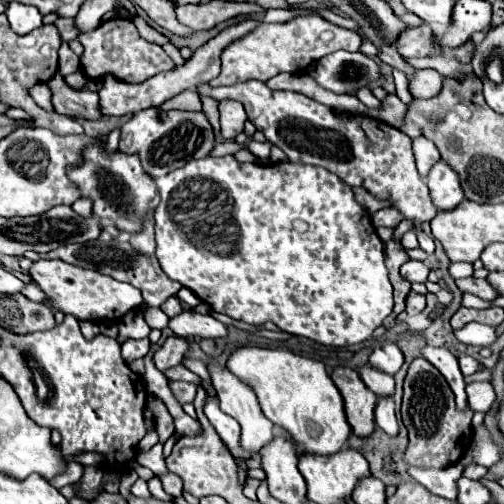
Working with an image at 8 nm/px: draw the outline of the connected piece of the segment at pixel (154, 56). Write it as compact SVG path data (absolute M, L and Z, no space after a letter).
M111 18L95 30L79 34L79 42L85 48L81 56L81 70L89 80L103 80L109 74L115 80L127 84L141 84L147 78L175 68L173 60L165 54L165 50L159 44L151 44L139 36L135 24L129 18Z

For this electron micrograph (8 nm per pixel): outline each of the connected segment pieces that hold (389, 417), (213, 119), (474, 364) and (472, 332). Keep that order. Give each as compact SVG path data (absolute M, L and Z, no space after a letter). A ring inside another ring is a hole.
M381 396L375 406L375 424L383 428L389 436L395 436L399 432L397 418L395 418L395 406L391 396Z
M201 96L201 104L203 104L203 112L207 114L209 122L213 124L213 130L219 130L219 112L217 112L217 102L215 102L215 98Z
M461 356L459 358L459 366L461 366L461 372L465 376L471 376L471 374L475 374L481 368L481 362L475 360L475 358L471 358L471 356Z
M477 322L463 326L461 330L455 332L455 336L463 344L471 344L471 346L491 346L497 340L495 328L491 328L487 324L477 324Z

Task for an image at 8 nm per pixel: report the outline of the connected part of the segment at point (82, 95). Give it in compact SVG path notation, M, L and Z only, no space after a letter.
M57 72L45 82L51 88L51 104L59 114L67 114L73 118L97 120L101 112L97 112L97 94L95 92L77 92L67 86L63 76Z

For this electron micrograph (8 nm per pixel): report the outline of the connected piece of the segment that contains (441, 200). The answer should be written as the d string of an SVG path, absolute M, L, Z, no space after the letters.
M439 160L431 168L431 172L427 176L427 188L429 188L429 196L435 204L435 208L439 212L453 210L453 208L457 208L457 204L461 200L465 200L457 174L443 160Z

